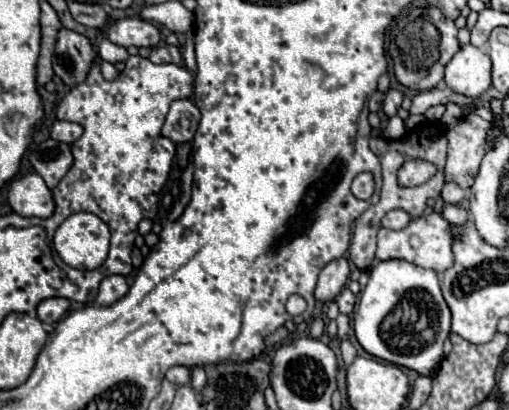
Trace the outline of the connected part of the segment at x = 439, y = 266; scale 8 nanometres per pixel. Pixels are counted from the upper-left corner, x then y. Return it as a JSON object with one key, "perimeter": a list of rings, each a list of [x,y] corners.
{"perimeter":[[[430,211],[418,219],[412,219],[408,223],[408,227],[400,229],[400,231],[390,231],[390,229],[380,227],[376,237],[378,237],[376,257],[382,261],[396,257],[396,259],[404,259],[408,263],[414,263],[414,265],[420,265],[426,269],[434,269],[438,273],[446,271],[446,267],[450,267],[450,263],[454,263],[454,255],[450,251],[450,243],[454,239],[448,231],[448,221],[436,211]]]}

